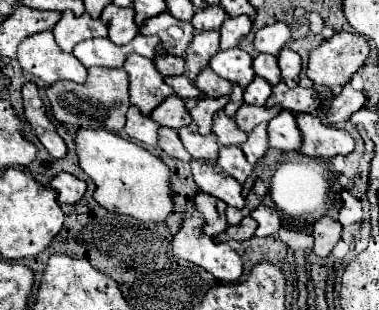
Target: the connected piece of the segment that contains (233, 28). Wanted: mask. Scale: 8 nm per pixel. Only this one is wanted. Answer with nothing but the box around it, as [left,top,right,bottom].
[220,16,250,50]

